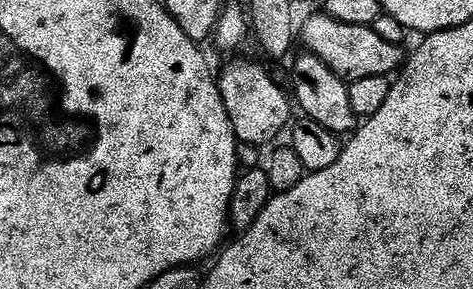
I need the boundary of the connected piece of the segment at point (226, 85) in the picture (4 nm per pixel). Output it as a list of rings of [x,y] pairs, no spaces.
[[[236,58],[224,71],[219,71],[218,85],[222,104],[226,104],[226,116],[230,116],[230,124],[236,133],[237,143],[264,148],[267,142],[275,143],[280,133],[289,129],[293,121],[294,102],[289,91],[284,90],[256,62],[247,62],[244,58]]]

